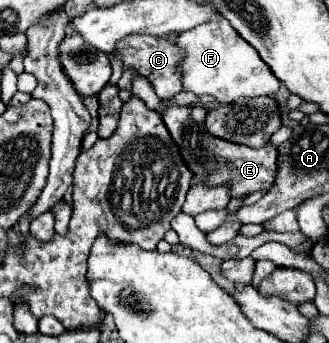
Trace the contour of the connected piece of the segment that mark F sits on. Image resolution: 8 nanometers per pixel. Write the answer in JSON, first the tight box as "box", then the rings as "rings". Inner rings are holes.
{"box":[177,21,281,105],"rings":[[[209,21],[197,25],[191,31],[185,31],[177,39],[179,47],[185,51],[183,61],[183,91],[193,91],[197,97],[211,95],[221,105],[233,103],[239,97],[261,97],[261,95],[275,95],[281,87],[279,79],[265,67],[263,59],[255,55],[255,49],[249,43],[239,39],[239,33],[225,21]]]}

